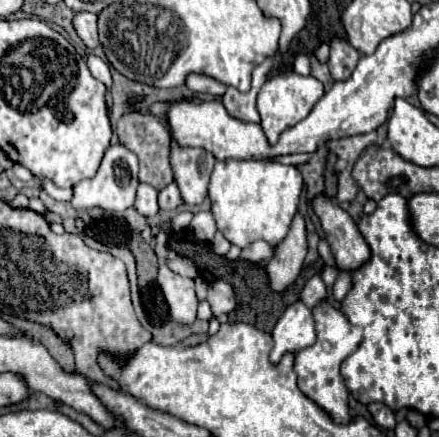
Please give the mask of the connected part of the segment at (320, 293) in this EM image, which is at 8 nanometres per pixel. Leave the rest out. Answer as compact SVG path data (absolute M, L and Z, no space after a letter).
M319 274L308 280L301 292L302 302L309 308L313 308L327 298L326 286Z

